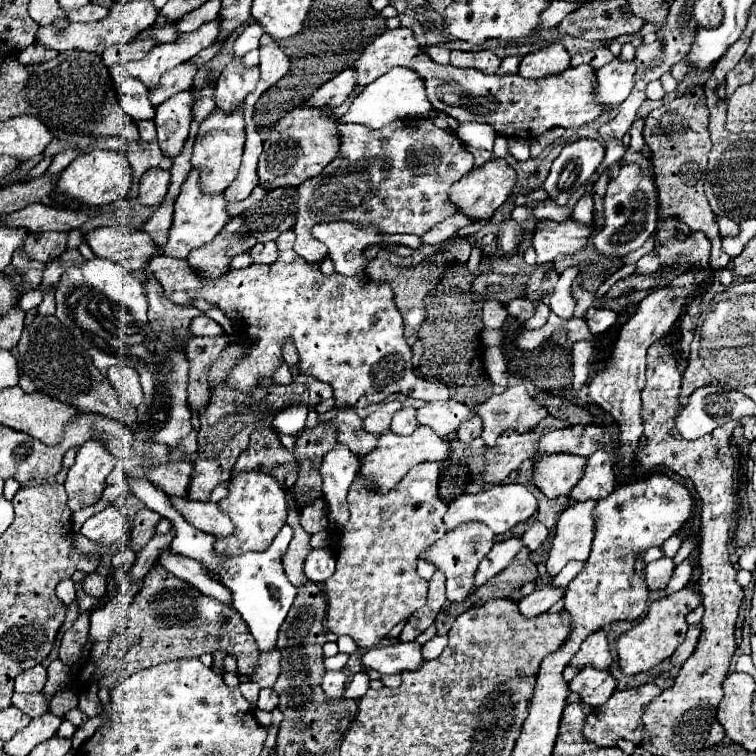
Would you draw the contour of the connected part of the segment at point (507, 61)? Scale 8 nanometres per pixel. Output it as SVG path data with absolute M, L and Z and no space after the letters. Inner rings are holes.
M518 56L504 58L502 64L500 64L500 68L498 68L498 74L516 74L518 72L518 64L520 64Z

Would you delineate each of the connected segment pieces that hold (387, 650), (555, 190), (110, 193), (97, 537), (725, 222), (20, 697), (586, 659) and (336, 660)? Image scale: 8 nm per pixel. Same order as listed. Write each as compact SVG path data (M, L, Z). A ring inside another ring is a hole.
M396 642L390 646L370 648L362 654L362 664L366 668L378 670L382 674L400 674L418 670L426 658L422 656L422 646L418 642Z
M574 140L562 148L542 186L548 190L548 196L556 200L556 204L564 206L568 198L574 194L574 190L596 172L602 158L604 146L598 140Z
M92 150L76 158L64 172L62 172L62 192L66 196L74 196L76 200L86 200L90 206L106 206L112 202L122 200L128 196L128 190L132 186L132 168L128 164L126 154L116 152L116 150Z
M108 506L106 510L90 516L80 534L84 534L92 542L118 542L126 538L130 532L126 514L122 512L120 506Z
M718 218L718 226L720 226L720 236L736 236L740 226L728 218Z
M34 692L34 694L14 694L12 704L16 708L20 708L24 714L28 714L30 718L42 716L44 712L48 712L48 704L42 692Z
M598 630L594 634L590 634L580 650L574 654L574 658L570 660L572 666L578 668L586 668L592 666L596 670L608 670L612 664L612 652L608 646L608 634L604 630Z
M338 652L336 656L326 658L326 660L324 660L324 666L326 666L326 670L342 670L342 668L346 666L348 658L350 658L350 654L342 654L342 652Z

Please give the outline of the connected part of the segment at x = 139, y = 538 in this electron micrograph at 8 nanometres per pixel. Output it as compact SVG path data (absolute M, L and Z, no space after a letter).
M140 510L134 518L134 528L130 532L130 548L134 552L140 552L148 540L154 536L154 526L158 524L160 516L158 514L144 514L144 510Z

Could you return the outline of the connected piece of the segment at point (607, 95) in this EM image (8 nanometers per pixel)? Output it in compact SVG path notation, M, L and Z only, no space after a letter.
M614 58L610 64L598 70L596 96L606 110L620 106L628 98L628 94L634 88L634 72L636 72L634 60L622 62L620 58Z

